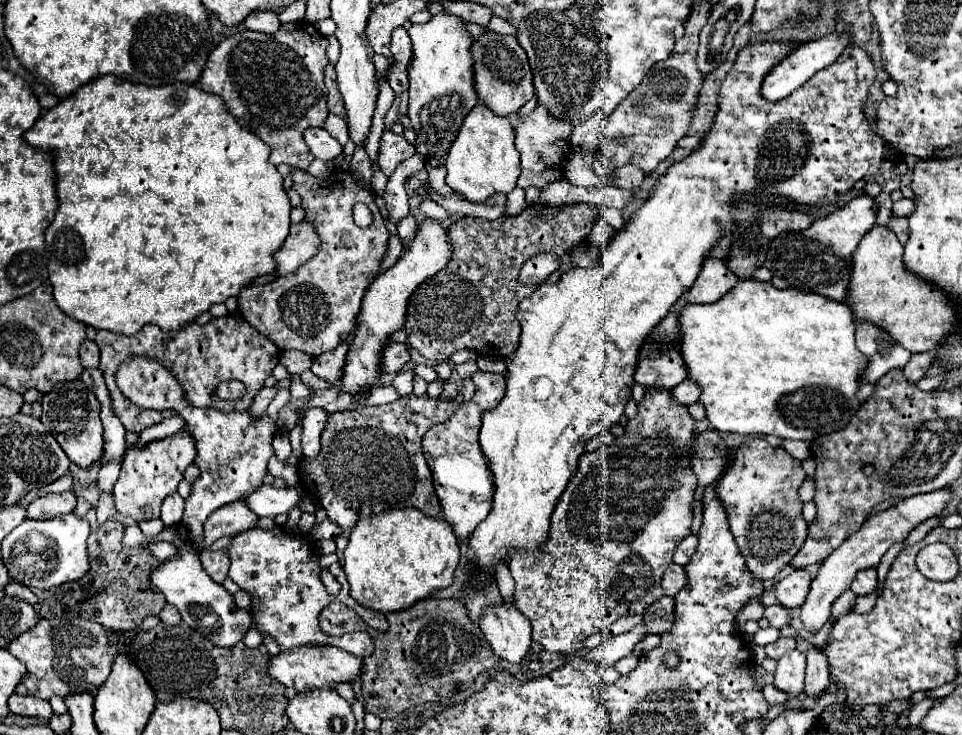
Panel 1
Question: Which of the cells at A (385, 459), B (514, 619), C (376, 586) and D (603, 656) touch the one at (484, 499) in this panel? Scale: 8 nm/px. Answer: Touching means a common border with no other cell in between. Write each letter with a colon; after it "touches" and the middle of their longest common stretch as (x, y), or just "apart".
A: touches (428, 464)
B: apart
C: touches (451, 528)
D: apart

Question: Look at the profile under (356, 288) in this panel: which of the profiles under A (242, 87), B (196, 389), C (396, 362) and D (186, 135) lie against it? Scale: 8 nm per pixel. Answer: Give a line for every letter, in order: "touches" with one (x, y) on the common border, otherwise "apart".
A: touches (298, 168)
B: touches (258, 332)
C: apart
D: touches (242, 288)

